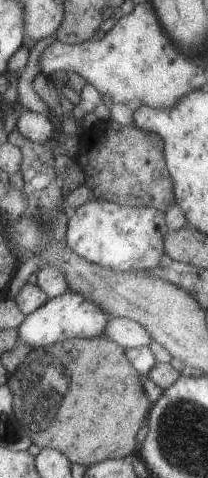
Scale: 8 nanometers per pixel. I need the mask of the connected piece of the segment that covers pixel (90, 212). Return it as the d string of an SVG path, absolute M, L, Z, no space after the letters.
M95 200L70 211L66 242L71 250L87 261L116 272L147 271L159 266L159 259L166 253L164 235L168 231L166 215L158 209L131 208L115 202Z

